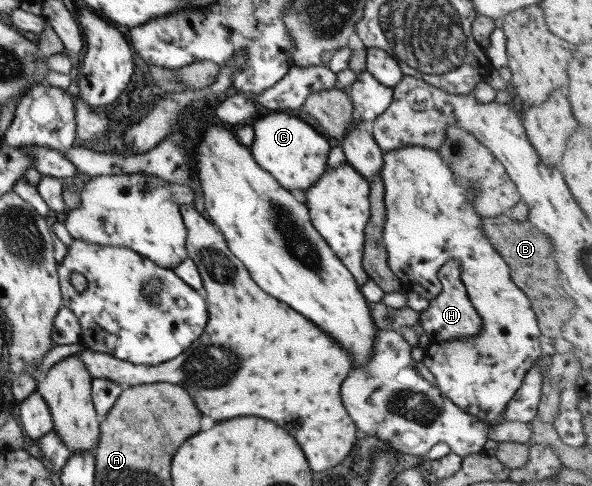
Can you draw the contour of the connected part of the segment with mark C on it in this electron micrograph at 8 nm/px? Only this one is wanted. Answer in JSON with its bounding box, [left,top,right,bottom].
[249,112,331,191]

